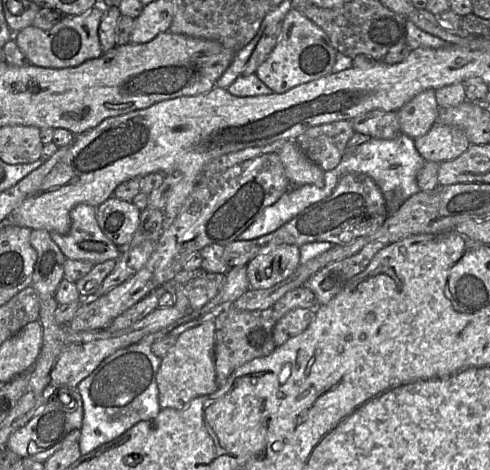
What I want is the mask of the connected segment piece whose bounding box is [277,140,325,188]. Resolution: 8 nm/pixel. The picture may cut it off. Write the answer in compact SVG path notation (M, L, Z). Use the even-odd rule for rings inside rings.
M288 140L277 154L291 186L314 184L320 185L321 188L324 187L325 172L305 155L295 140Z

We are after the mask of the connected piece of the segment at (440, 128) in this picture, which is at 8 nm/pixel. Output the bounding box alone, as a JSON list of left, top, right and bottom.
[414,123,470,163]

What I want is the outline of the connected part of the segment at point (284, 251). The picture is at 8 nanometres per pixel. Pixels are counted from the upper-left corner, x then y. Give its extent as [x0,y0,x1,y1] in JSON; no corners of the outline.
[246,244,300,289]

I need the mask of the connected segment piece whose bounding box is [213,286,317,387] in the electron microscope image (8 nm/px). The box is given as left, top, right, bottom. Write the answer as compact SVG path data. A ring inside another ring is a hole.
M301 286L287 292L274 305L264 310L244 311L230 307L220 313L213 321L215 324L215 372L218 387L240 366L253 359L271 354L276 346L273 340L275 324L288 312L297 308L317 307L314 293Z

